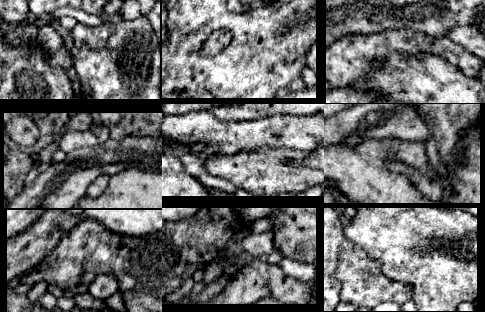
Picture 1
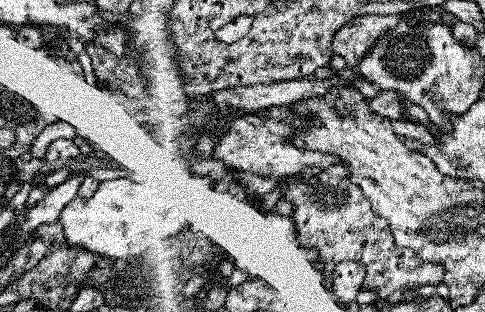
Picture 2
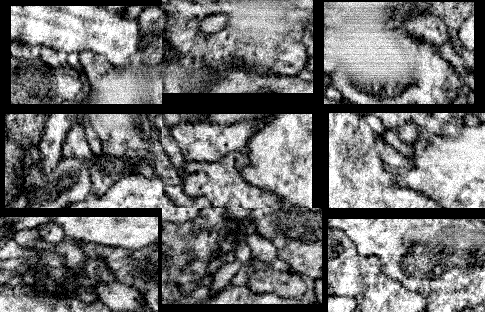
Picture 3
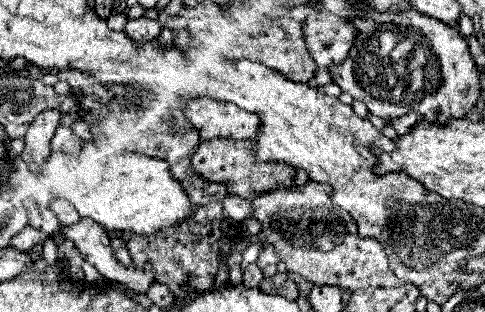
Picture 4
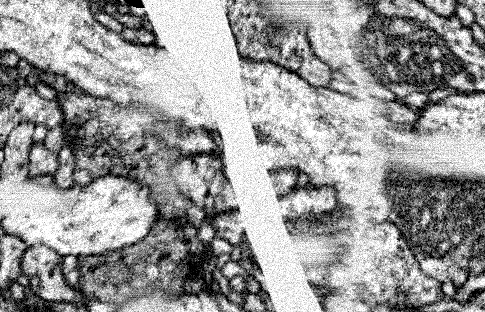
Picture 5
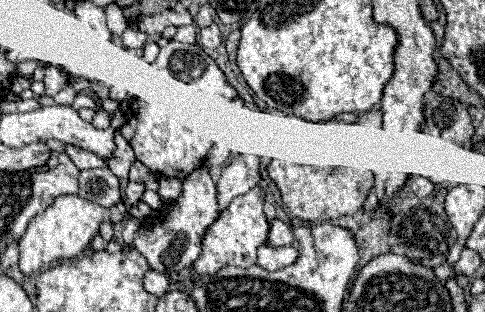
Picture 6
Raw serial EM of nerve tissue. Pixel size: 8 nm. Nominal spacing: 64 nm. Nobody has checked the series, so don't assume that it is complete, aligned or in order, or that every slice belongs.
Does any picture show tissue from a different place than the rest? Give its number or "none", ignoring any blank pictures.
6

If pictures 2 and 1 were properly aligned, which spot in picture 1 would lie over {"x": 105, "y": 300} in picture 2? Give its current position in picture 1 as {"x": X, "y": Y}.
{"x": 126, "y": 280}

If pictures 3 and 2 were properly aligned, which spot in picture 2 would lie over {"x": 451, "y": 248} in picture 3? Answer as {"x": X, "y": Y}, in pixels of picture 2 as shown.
{"x": 462, "y": 210}

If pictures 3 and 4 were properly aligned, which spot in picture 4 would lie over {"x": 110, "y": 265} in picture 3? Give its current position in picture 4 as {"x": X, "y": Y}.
{"x": 129, "y": 254}

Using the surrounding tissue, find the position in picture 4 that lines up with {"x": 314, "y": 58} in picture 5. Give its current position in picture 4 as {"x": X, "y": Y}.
{"x": 301, "y": 49}

